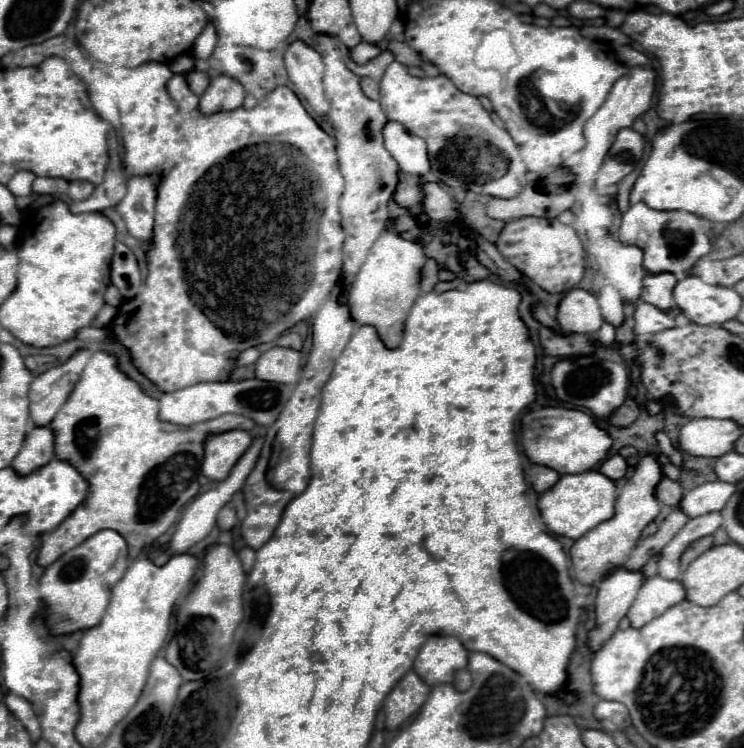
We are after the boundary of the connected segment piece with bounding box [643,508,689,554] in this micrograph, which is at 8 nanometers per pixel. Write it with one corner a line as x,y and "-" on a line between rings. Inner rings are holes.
675,508
675,510
661,522
659,530
657,530
653,536
645,538
643,544
645,544
647,548
651,548
653,554
657,554
657,552
687,524
687,520
689,520
689,518
683,514
683,510
681,510
681,508

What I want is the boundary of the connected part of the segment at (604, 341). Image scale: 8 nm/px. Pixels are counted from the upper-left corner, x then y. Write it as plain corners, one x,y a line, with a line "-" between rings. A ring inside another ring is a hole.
605,322
605,324
601,326
601,330
597,332
597,340
601,342
603,348
611,348
611,344
615,342
615,328

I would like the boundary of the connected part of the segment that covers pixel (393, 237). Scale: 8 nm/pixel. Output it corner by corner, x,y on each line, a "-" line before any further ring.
383,230
377,242
371,246
367,260
363,262
355,282
351,284
347,304
351,308
351,316
359,324
371,324
377,328
385,346
395,348
403,340
403,324
407,314
421,294
419,280
421,268
425,264
425,244
417,240
405,240
395,230

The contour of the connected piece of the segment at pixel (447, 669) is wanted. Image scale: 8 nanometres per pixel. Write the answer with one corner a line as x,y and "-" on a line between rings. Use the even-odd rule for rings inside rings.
431,636
415,658
415,672
429,684
453,682
455,672
467,666
469,652
455,636

